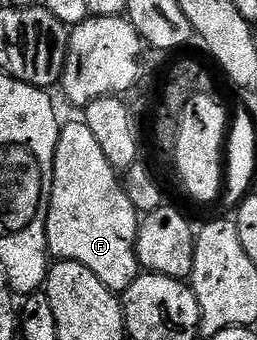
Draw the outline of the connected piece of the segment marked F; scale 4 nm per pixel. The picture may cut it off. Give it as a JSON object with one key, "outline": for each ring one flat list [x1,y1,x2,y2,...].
{"outline":[[77,119,68,125,62,124,59,143,55,151,53,164,53,190,49,200,49,214,47,215,47,243,50,254,63,261,77,261,87,271,102,281,114,293,124,294,127,287,139,275,137,264,137,226,139,214,131,199,127,199,125,186,118,170,111,163,107,163,107,155,103,155,103,147,91,135,91,127,85,125,84,120]]}

